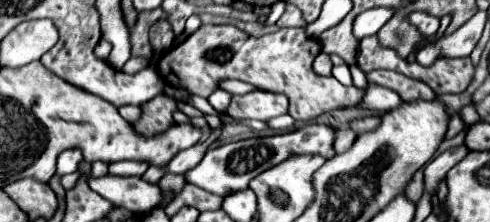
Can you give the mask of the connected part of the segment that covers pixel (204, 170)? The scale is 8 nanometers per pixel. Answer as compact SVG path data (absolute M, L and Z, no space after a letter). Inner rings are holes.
M306 124L294 132L288 134L278 134L278 136L266 136L266 138L250 138L250 140L242 140L242 142L232 142L214 150L208 150L204 160L192 168L190 172L186 172L188 182L218 194L218 196L226 196L238 190L246 190L248 182L252 178L256 178L258 174L282 164L284 160L298 156L298 154L320 154L326 160L334 158L334 138L336 138L336 130L332 126L326 124Z

